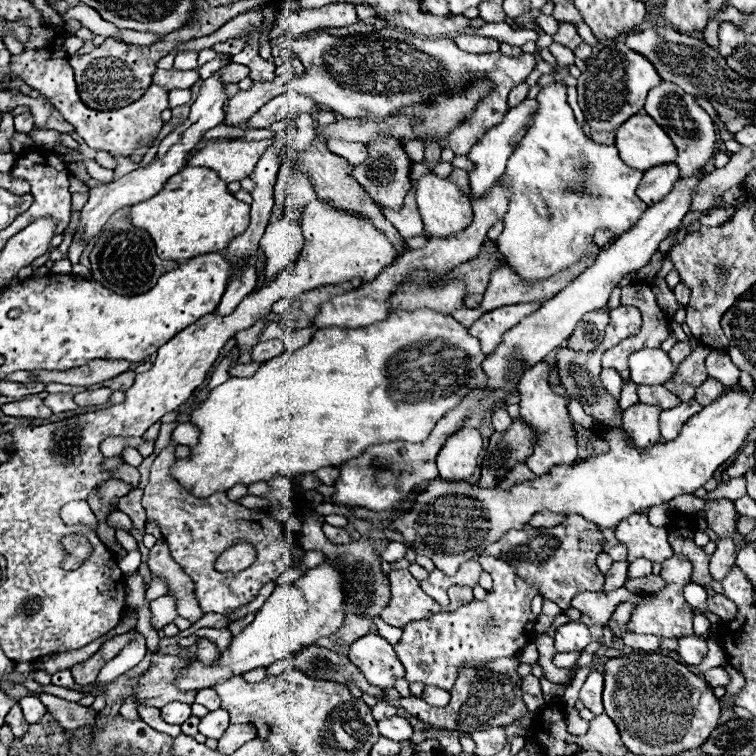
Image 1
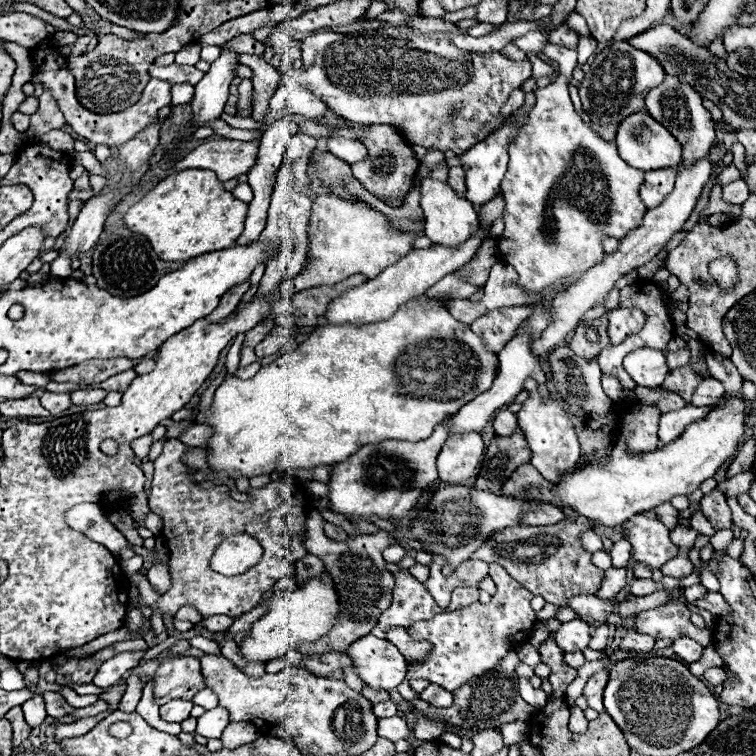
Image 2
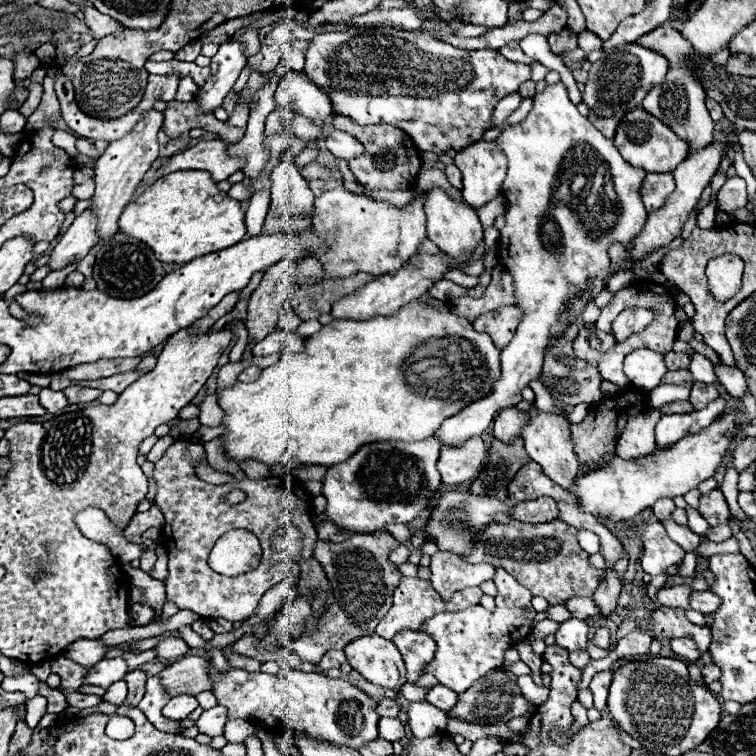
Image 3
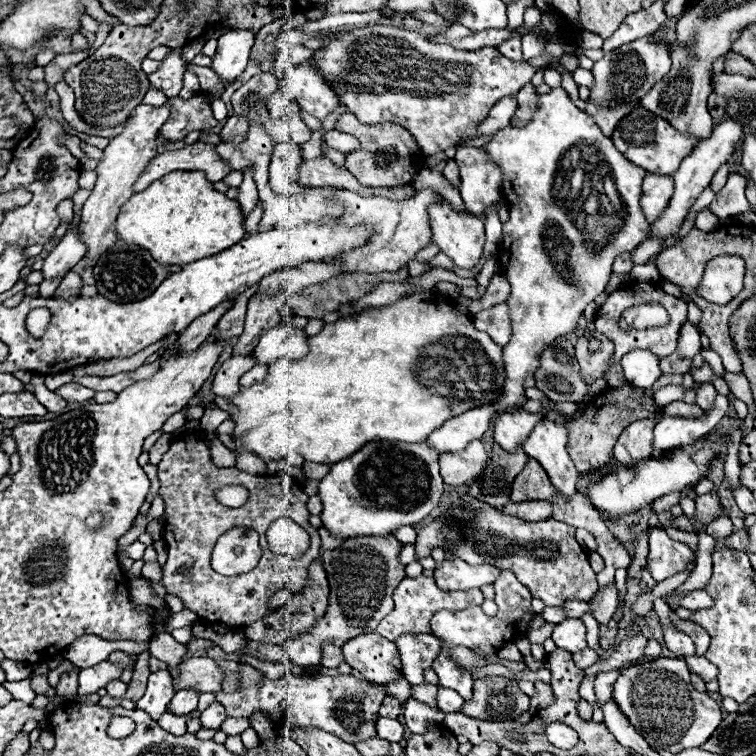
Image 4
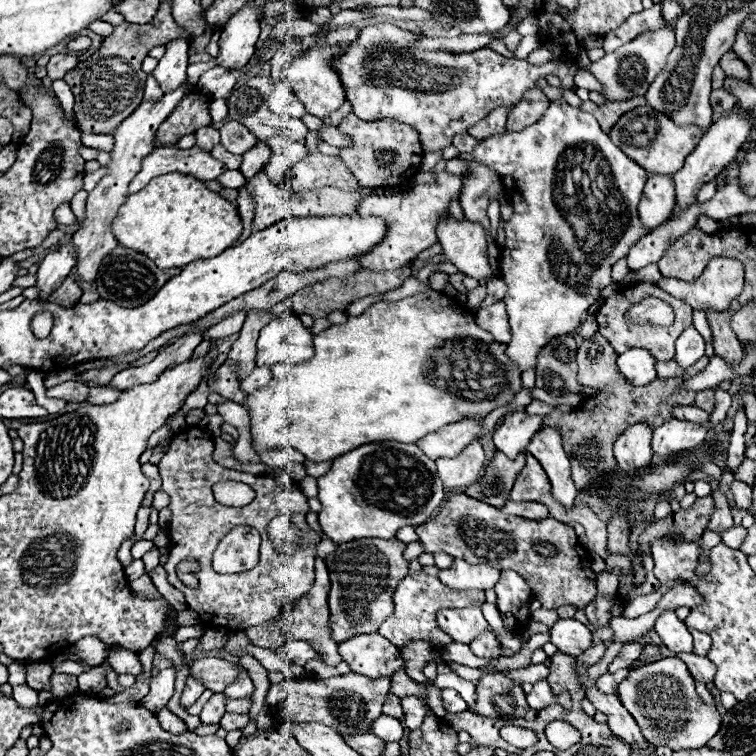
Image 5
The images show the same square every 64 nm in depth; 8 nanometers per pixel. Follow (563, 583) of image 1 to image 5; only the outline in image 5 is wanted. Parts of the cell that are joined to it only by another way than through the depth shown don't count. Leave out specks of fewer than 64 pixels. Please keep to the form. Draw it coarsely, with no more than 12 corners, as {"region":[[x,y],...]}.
{"region":[[466,494],[416,528],[426,554],[518,572],[544,608],[598,594],[554,518]]}

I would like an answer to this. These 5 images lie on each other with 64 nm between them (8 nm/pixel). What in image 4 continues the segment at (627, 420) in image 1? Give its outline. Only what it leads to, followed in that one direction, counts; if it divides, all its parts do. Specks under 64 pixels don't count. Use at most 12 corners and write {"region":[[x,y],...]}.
{"region":[[658,418],[632,422],[614,446],[614,458],[636,464],[652,456]]}

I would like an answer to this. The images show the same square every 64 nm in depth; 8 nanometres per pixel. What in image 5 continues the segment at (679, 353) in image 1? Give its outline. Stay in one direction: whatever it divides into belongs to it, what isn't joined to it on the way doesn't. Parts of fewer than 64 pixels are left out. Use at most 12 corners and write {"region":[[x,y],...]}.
{"region":[[676,358],[658,362],[658,378],[684,376]]}

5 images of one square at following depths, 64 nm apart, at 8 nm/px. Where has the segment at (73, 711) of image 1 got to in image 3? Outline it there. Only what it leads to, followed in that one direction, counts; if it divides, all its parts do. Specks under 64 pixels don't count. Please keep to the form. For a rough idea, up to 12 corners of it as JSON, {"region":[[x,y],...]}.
{"region":[[40,682],[38,694],[48,700],[48,714],[68,708],[64,694]]}

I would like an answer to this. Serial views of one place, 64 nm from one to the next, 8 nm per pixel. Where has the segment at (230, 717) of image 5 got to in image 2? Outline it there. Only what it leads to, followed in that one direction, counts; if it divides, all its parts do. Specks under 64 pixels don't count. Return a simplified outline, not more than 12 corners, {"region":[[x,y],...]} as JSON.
{"region":[[230,722],[222,746],[234,750],[260,738],[250,722]]}

